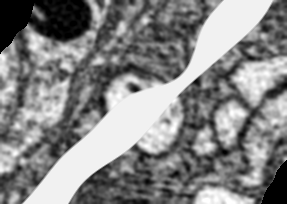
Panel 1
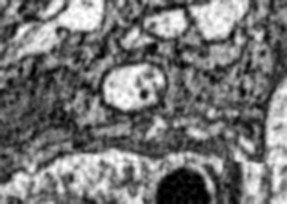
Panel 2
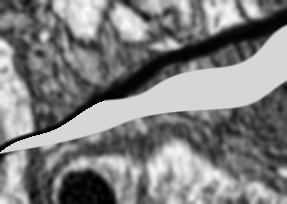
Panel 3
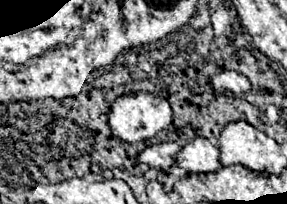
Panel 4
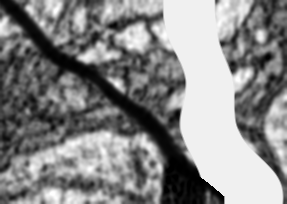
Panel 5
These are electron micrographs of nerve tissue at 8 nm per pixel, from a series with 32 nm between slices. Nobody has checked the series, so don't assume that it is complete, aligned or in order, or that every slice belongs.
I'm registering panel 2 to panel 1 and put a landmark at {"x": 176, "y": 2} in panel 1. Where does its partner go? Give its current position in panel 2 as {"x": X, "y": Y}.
{"x": 240, "y": 93}

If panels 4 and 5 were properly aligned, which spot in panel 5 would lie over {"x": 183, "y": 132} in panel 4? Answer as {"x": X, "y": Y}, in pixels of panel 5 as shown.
{"x": 133, "y": 65}

